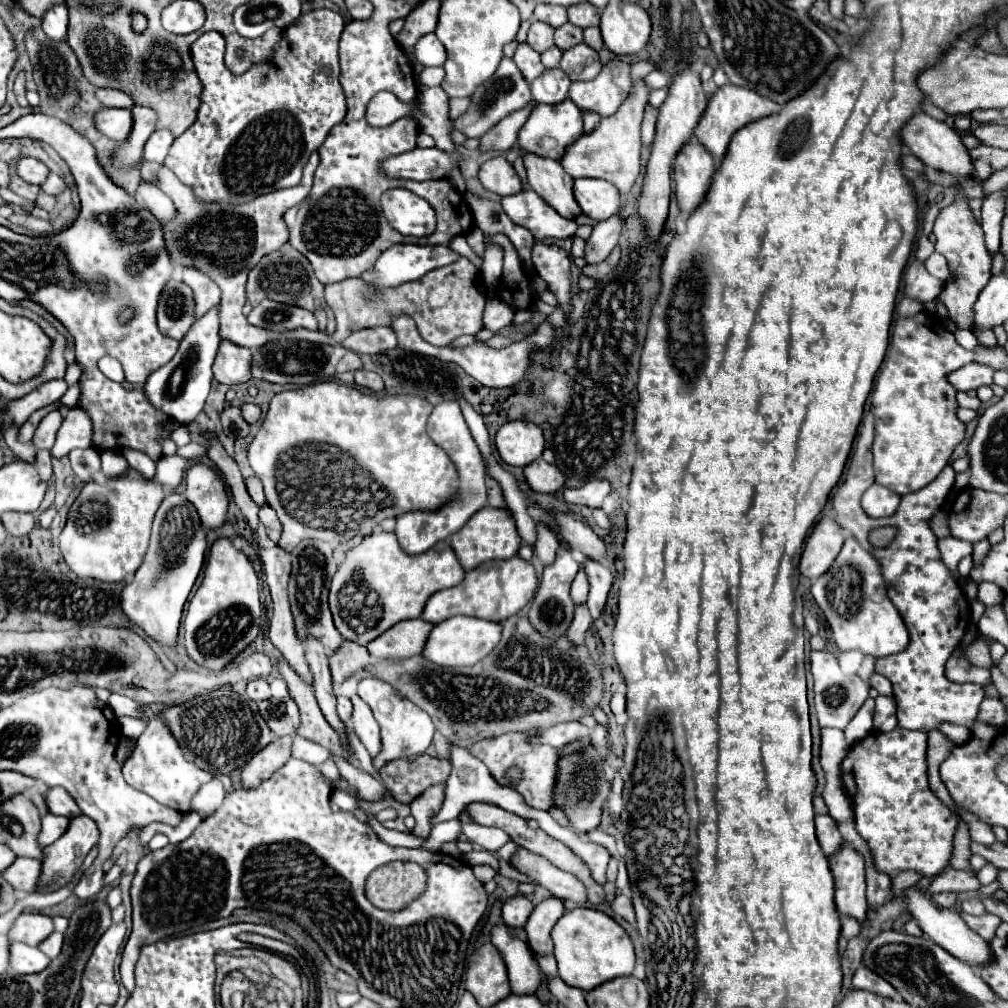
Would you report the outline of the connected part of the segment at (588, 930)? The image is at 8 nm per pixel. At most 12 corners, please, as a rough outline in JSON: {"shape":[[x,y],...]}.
{"shape":[[576,907],[552,929],[558,975],[590,991],[628,976],[628,933]]}

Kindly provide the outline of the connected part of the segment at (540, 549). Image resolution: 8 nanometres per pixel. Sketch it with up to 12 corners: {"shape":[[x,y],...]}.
{"shape":[[544,521],[536,523],[536,549],[542,565],[552,563],[560,537]]}

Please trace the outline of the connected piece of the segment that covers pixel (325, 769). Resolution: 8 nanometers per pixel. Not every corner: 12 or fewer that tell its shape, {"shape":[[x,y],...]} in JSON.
{"shape":[[333,759],[324,762],[320,771],[330,783],[341,778]]}

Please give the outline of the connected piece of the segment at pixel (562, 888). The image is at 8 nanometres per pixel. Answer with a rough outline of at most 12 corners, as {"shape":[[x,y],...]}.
{"shape":[[520,849],[510,865],[560,899],[588,901],[576,875]]}

